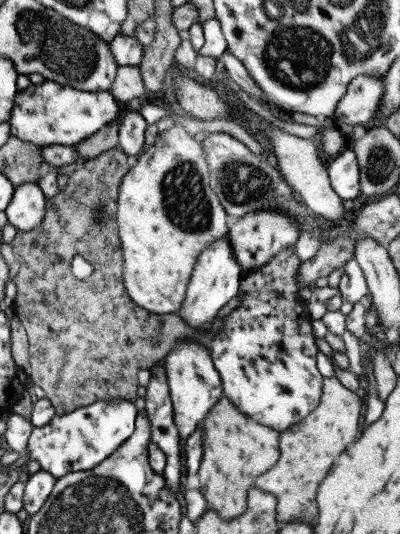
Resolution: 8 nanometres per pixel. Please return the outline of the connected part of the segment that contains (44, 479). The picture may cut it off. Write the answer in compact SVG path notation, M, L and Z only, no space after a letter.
M43 470L31 474L24 482L23 509L31 516L37 513L48 500L57 480L52 473Z

